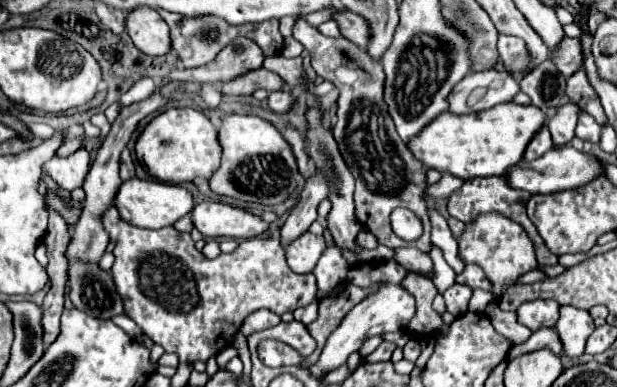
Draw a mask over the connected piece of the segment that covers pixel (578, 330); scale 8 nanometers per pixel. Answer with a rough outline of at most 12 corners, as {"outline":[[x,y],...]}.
{"outline":[[563,306],[557,332],[567,356],[581,356],[595,330],[587,310]]}

